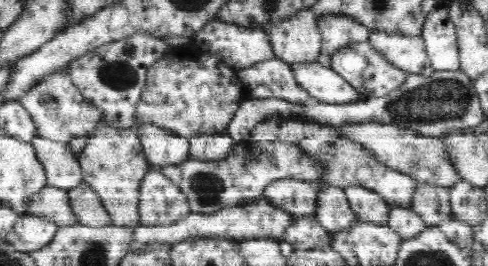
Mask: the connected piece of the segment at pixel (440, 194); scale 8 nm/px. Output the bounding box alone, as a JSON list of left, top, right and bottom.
[411,183,453,227]

